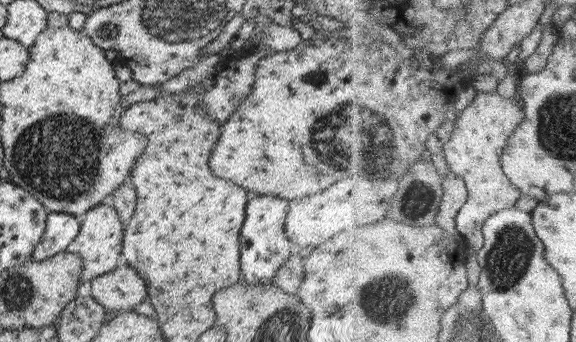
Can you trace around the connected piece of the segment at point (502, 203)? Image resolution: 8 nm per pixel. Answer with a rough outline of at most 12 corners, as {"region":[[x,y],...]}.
{"region":[[478,92],[442,148],[465,180],[466,247],[523,195],[501,160],[526,114],[518,95]]}

